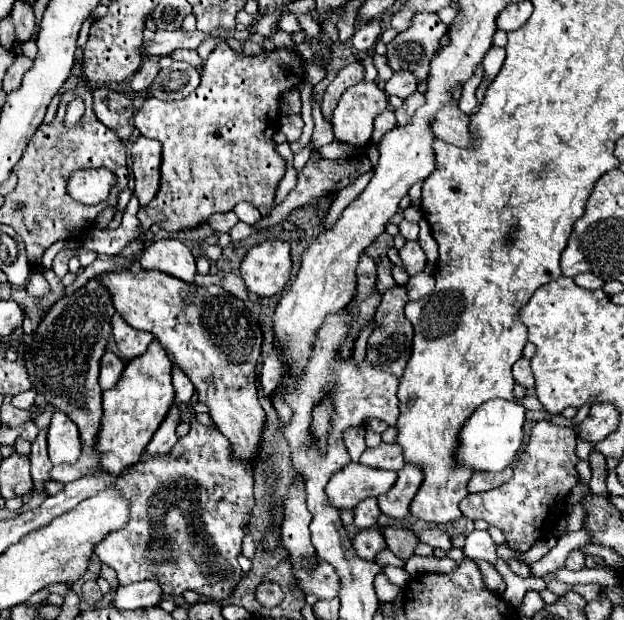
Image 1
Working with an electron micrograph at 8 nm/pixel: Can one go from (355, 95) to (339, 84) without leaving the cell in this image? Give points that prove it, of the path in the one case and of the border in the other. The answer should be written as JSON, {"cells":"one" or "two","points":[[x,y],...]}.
{"cells":"two","points":[[331,122],[334,110],[342,94],[350,86],[355,86],[358,82],[362,82],[365,79]]}

